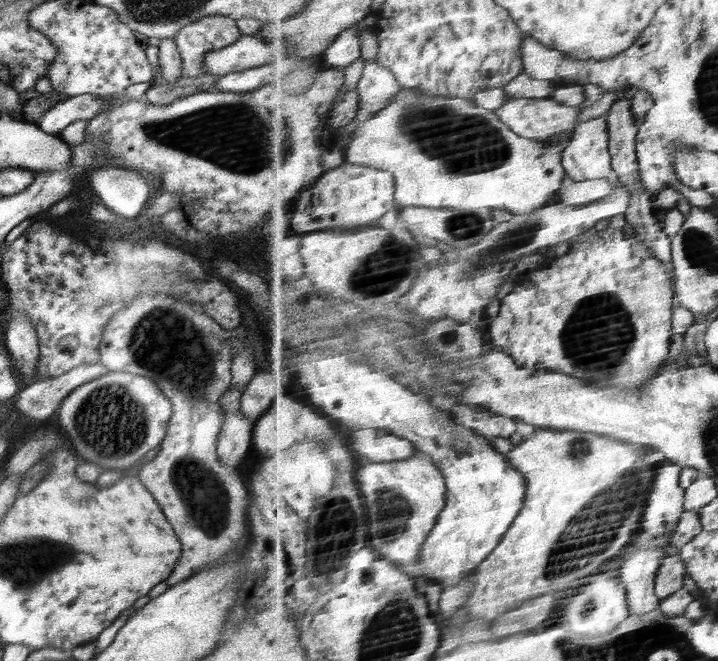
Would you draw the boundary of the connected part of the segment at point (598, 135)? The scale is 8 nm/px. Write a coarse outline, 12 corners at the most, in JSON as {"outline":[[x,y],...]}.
{"outline":[[607,116],[564,150],[575,182],[613,178]]}

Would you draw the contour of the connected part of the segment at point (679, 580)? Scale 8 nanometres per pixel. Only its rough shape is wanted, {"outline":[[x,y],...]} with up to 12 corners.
{"outline":[[680,552],[662,562],[657,596],[683,590],[688,568]]}

